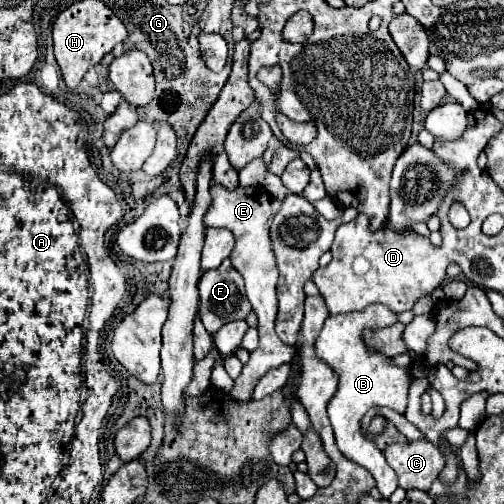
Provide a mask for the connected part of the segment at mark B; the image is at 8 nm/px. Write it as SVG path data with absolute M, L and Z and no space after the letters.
M372 303L360 313L330 315L320 331L318 341L316 341L318 357L322 361L326 361L340 375L338 393L328 403L328 415L330 415L330 423L334 427L336 445L346 459L362 465L364 469L368 469L372 473L372 477L376 479L376 487L384 499L388 499L396 491L398 477L396 477L394 469L386 463L386 459L384 459L382 451L376 447L376 443L372 439L368 439L368 435L362 431L362 417L372 407L390 407L396 413L404 415L412 377L410 377L410 367L398 367L384 353L370 349L364 341L364 331L366 329L378 331L382 327L394 325L396 321L398 321L398 315L392 309L388 309L382 303Z

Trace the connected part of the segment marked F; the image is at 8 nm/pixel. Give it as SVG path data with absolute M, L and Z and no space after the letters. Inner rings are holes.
M224 259L220 267L206 271L198 283L200 289L200 317L210 335L214 335L224 323L246 319L252 311L246 299L244 279L232 267L230 259Z

